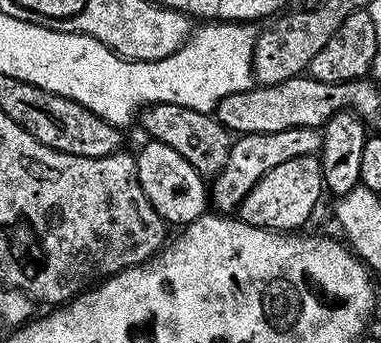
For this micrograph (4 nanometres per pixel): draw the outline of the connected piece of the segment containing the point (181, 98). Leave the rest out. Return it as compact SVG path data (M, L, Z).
M210 23L200 28L167 59L150 64L150 103L187 107L205 115L217 112L220 101L255 86L255 40L256 31L242 23Z

